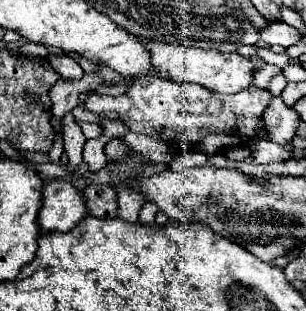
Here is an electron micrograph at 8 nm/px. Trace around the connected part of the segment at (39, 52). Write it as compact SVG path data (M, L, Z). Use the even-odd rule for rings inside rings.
M24 43L18 47L18 53L26 55L26 57L48 57L46 47L40 43Z

